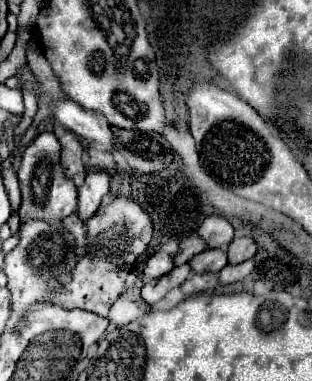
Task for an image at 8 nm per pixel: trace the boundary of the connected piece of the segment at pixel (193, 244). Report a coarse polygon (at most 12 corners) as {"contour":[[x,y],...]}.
{"contour":[[198,234],[184,238],[174,256],[176,266],[200,254],[206,244]]}

